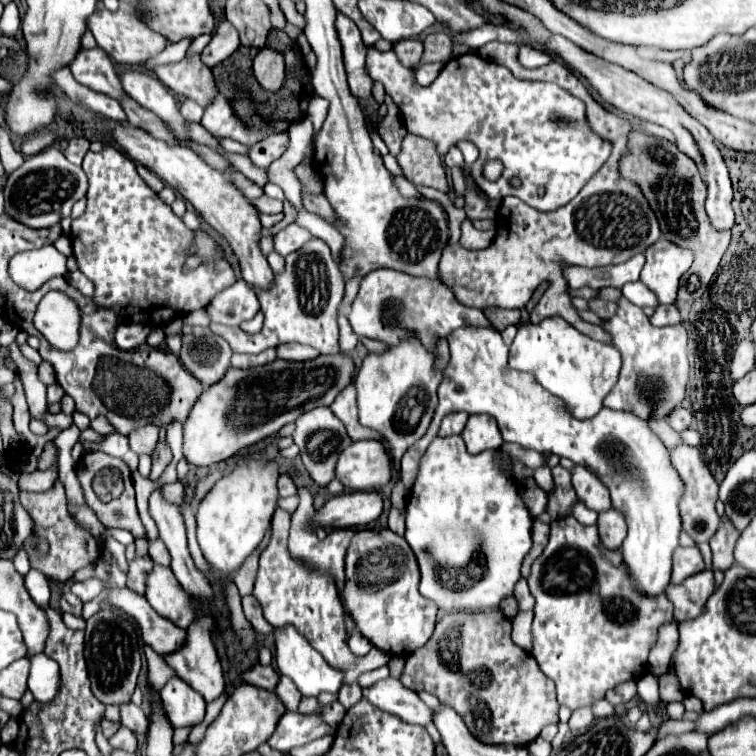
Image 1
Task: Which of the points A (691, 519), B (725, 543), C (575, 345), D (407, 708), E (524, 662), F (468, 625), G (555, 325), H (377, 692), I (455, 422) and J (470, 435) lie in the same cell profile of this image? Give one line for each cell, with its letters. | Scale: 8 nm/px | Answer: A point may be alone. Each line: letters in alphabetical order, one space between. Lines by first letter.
A
B
C G
D H
E F
I
J

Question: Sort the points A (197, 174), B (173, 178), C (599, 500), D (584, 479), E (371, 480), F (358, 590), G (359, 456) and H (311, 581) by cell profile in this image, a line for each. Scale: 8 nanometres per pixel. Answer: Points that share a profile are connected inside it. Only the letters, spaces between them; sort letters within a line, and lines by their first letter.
A B
C D
E G
F
H

